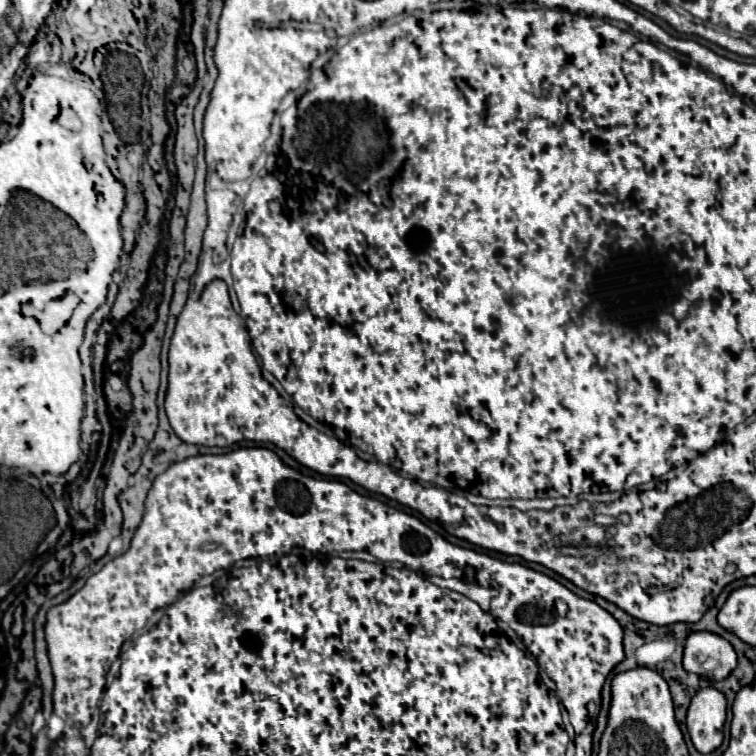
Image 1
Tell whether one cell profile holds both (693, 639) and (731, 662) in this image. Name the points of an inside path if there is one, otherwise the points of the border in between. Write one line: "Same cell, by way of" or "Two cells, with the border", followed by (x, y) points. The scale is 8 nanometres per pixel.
Same cell, by way of (724, 647)

